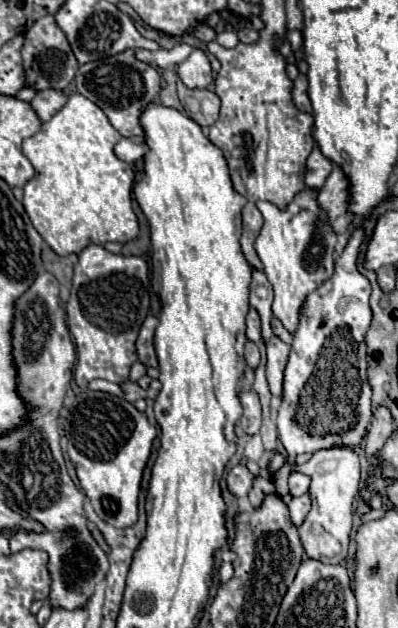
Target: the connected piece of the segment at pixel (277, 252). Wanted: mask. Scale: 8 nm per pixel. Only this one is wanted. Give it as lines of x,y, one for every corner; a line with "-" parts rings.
307,187
299,191
285,209
269,201
257,201
257,209
263,215
263,229
255,241
255,249
263,263
263,271
275,289
273,315
291,333
299,325
299,311
307,295
329,279
331,271
325,267
333,267
337,259
337,233
327,219
327,211
319,205
317,195
319,189

